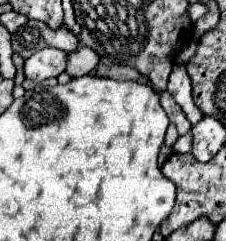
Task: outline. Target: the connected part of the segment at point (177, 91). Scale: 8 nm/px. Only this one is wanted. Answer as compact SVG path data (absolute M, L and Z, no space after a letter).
M173 67L167 91L173 95L173 99L177 101L177 105L189 117L191 125L195 125L203 117L203 113L195 107L195 101L191 97L191 81L189 81L189 75L187 75L185 67Z

